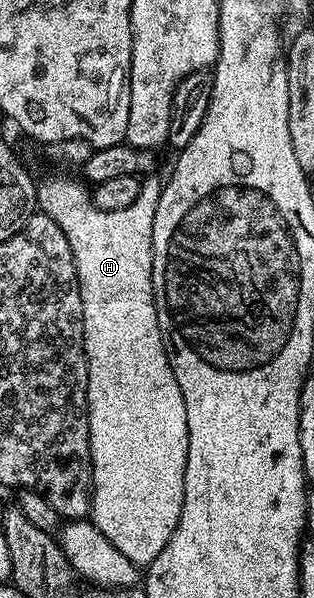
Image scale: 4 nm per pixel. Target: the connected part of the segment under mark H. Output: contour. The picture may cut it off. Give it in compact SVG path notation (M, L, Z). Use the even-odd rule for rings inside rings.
M149 175L141 181L139 196L130 207L123 211L103 211L95 207L92 192L84 182L79 182L67 177L55 177L41 181L37 186L37 204L40 212L54 219L62 228L68 243L71 245L72 257L75 259L76 275L79 279L80 299L83 301L84 317L84 351L88 359L88 387L87 399L89 400L89 454L93 468L93 502L89 508L91 523L107 535L111 544L123 551L131 564L138 567L148 567L159 551L167 547L167 539L175 531L179 523L179 515L183 511L183 483L185 482L185 468L187 467L187 447L189 446L189 432L187 431L187 407L183 403L183 395L174 372L171 371L168 350L162 339L161 328L158 325L157 308L154 305L153 291L153 239L155 212L162 194L163 183L158 176Z

